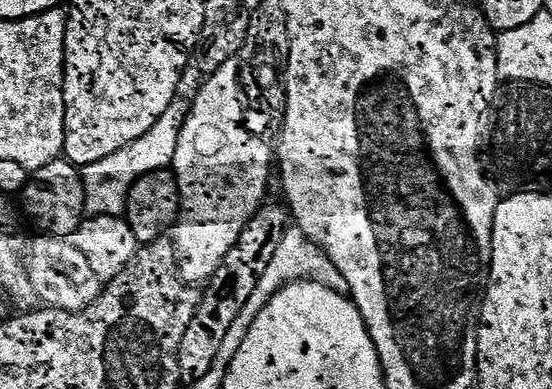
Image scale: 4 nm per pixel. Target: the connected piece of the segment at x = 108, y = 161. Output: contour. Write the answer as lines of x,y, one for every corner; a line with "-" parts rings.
177,97
170,105
170,109
166,109
166,113
162,113
162,117
158,117
158,121
154,121
150,133
146,133
142,137
138,137
138,141
118,149
118,153
83,168
84,192
86,193
84,209
89,216
123,216
128,209
128,190
143,175
172,167
174,153
178,149
178,137
182,133
182,125
188,116
189,106
187,98
184,100
184,97

